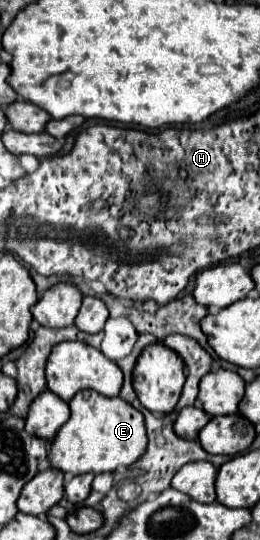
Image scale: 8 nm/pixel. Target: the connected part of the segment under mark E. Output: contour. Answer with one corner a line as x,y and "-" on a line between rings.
78,391
70,407
70,419
58,429
56,437
50,441
48,461
54,469
64,473
104,473
116,467
128,467
140,459
146,451
146,427
144,417
132,405
120,397
106,397
98,391

